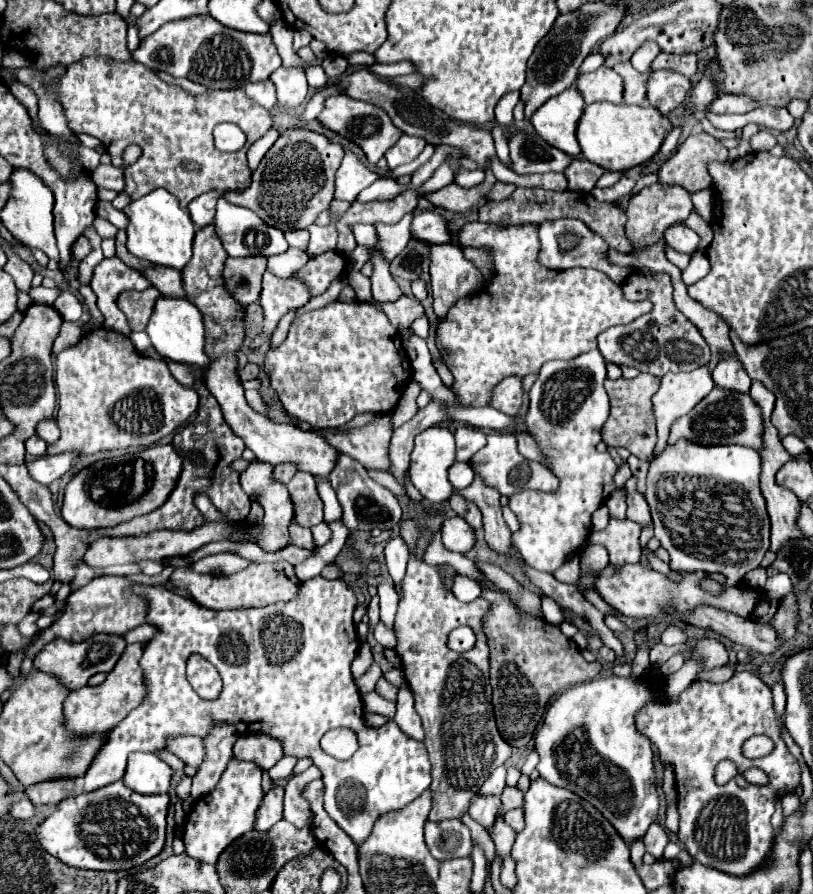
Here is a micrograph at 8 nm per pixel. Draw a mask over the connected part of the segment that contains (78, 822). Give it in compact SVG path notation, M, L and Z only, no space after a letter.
M124 782L62 800L62 804L38 828L38 840L46 852L64 864L84 870L128 870L158 856L166 842L166 816L170 796L138 794Z

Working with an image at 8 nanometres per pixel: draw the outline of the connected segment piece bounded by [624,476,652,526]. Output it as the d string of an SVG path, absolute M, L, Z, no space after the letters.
M632 476L628 482L626 482L626 490L628 490L628 512L626 516L642 526L650 524L650 508L648 508L648 502L644 500L644 494L636 492L636 476Z

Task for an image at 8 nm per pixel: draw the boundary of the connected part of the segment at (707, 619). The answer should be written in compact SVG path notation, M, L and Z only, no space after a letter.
M706 604L692 610L692 616L688 616L688 624L722 634L732 642L760 654L772 654L784 644L770 624L756 624L754 620L744 620L732 612L724 612Z

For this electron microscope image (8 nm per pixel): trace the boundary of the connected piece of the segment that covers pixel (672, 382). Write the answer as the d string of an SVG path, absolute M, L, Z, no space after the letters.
M708 366L696 368L692 372L680 372L680 374L668 374L662 378L660 390L654 394L654 414L658 422L658 442L652 452L652 458L656 458L666 448L670 426L690 412L692 406L696 406L704 396L710 394L714 388L714 380L710 376Z

